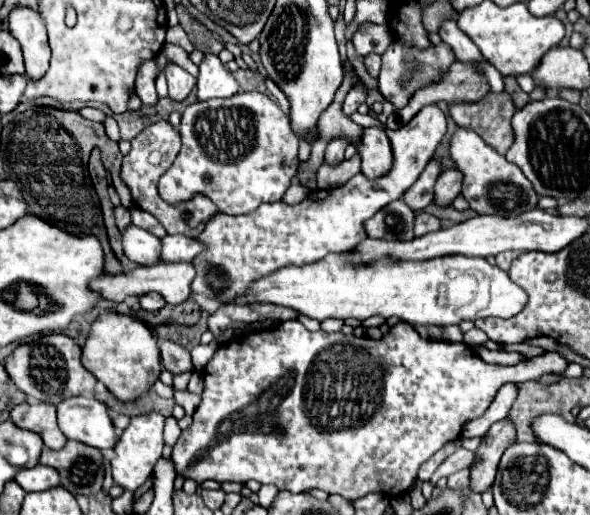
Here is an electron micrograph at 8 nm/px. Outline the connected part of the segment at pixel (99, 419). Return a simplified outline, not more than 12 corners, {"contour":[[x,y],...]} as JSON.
{"contour":[[76,396],[58,404],[68,440],[98,450],[116,444],[108,408]]}

